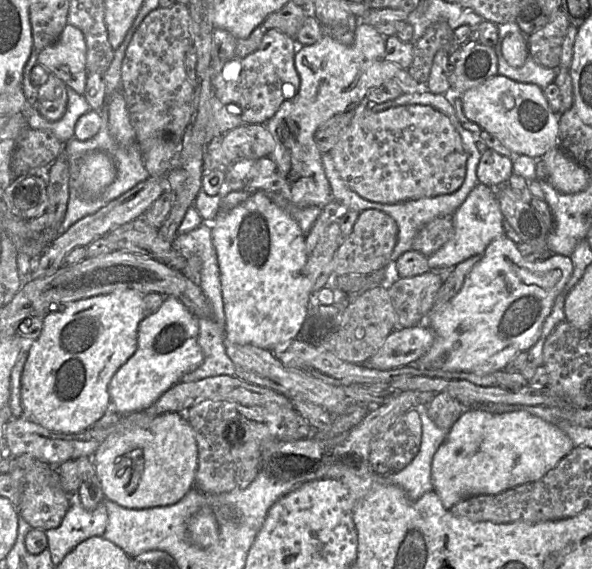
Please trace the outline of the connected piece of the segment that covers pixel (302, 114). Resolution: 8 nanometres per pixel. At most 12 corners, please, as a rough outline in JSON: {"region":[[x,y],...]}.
{"region":[[361,22],[345,45],[298,45],[299,91],[265,124],[280,192],[302,208],[334,200],[314,136],[385,81],[427,85],[386,59]]}

